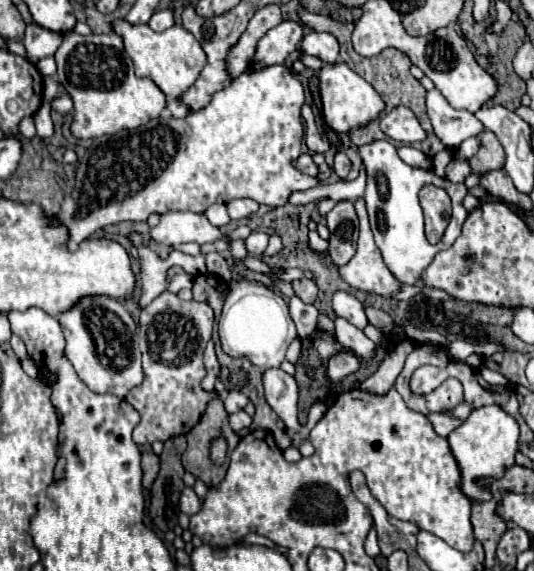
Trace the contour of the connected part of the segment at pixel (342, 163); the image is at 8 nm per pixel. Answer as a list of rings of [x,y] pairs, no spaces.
[[[338,152],[336,154],[336,158],[334,158],[334,172],[340,176],[340,178],[346,178],[348,176],[348,172],[350,172],[350,160],[348,160],[348,156],[344,154],[344,152]]]

